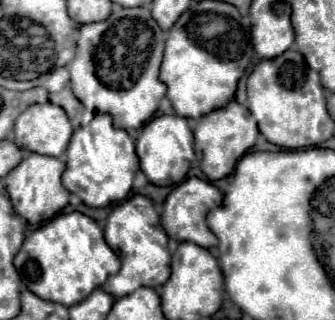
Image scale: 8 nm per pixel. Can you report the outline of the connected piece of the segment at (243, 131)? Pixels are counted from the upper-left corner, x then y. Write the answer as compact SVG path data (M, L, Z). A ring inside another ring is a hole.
M232 100L226 108L200 118L194 128L194 148L198 152L200 170L208 176L208 180L226 178L230 172L234 172L236 162L246 154L246 150L254 146L256 136L256 120L252 118L250 110L240 106L236 100Z

